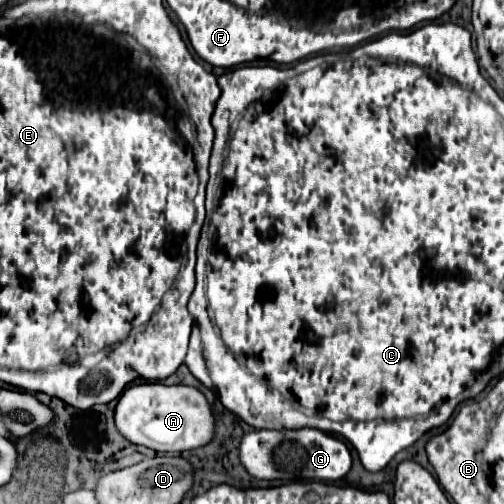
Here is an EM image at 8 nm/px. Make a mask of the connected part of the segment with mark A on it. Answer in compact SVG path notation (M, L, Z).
M140 383L140 385L130 385L118 399L116 411L114 411L114 421L118 431L134 445L144 445L150 447L154 451L162 451L162 453L180 453L180 451L188 451L188 449L196 449L206 445L212 435L214 435L214 417L210 411L210 405L206 401L206 397L194 389L194 387L186 387L186 385L162 385L162 383Z

